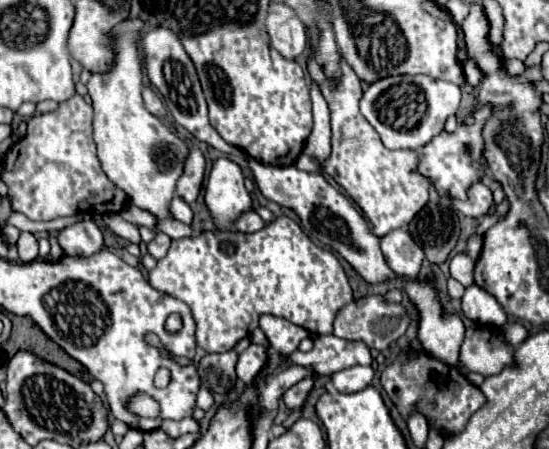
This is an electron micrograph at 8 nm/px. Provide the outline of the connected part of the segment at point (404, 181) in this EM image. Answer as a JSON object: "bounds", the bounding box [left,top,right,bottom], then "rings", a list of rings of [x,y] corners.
{"bounds":[309,58,429,238],"rings":[[[309,58],[311,78],[321,84],[321,92],[331,106],[331,128],[333,128],[333,152],[325,162],[325,172],[335,178],[335,182],[355,200],[363,210],[363,216],[371,222],[371,232],[377,238],[387,236],[395,228],[407,226],[413,216],[427,204],[429,180],[417,176],[417,152],[415,150],[387,150],[375,132],[375,128],[359,112],[361,82],[353,76],[353,70],[343,62],[343,74],[339,86],[331,86],[325,80],[323,70],[317,66],[315,58]]]}

